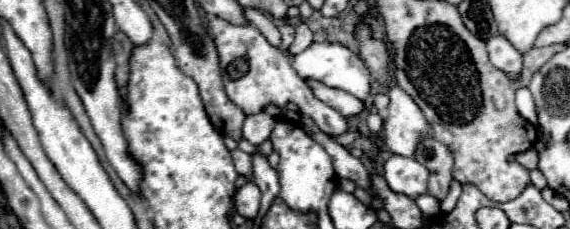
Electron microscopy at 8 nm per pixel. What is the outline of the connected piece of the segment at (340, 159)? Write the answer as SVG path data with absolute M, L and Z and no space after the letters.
M303 116L303 118L301 118L301 128L303 128L317 144L321 144L321 146L327 150L327 154L329 154L331 160L333 160L333 170L335 170L337 178L349 178L349 180L353 180L357 186L363 186L363 188L367 188L367 190L373 194L371 182L369 182L369 170L365 168L363 160L353 158L353 156L349 154L349 150L343 148L333 136L321 132L321 130L317 128L317 124L315 124L309 116Z

